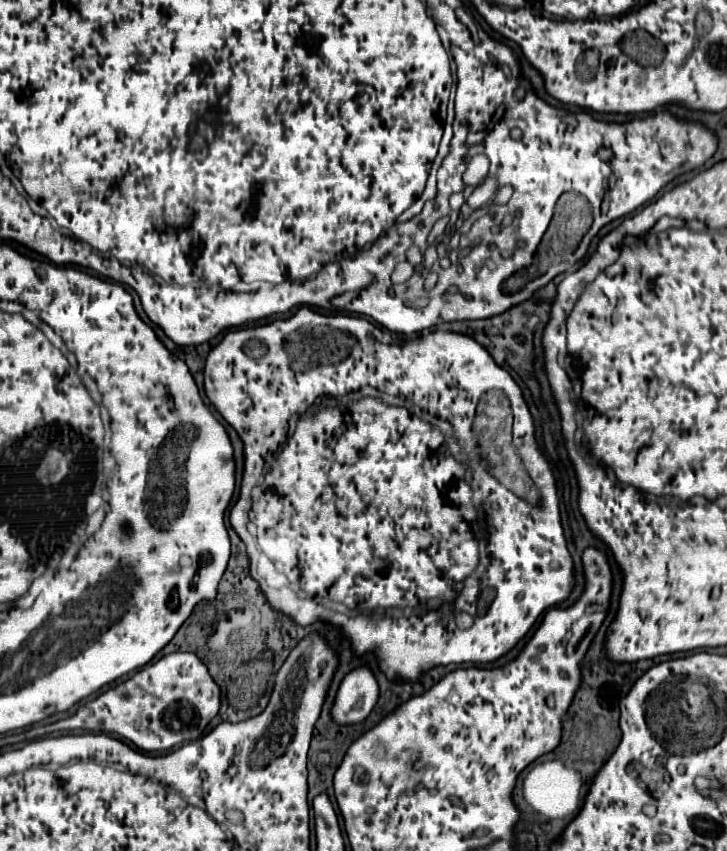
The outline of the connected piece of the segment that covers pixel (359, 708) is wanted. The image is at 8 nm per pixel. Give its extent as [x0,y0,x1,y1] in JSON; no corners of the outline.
[331,666,379,726]

